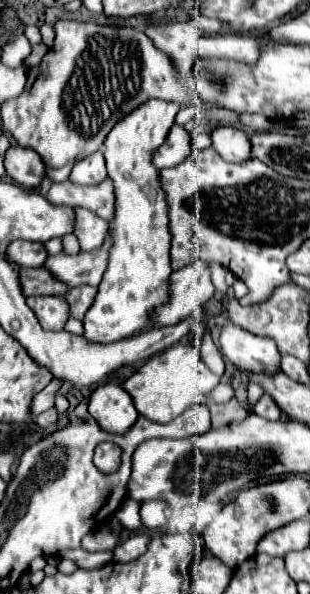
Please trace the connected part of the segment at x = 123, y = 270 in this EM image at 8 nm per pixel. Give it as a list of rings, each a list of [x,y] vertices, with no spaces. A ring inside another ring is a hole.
[[[150,99],[108,133],[104,143],[104,157],[108,177],[114,181],[116,211],[110,221],[110,255],[102,283],[98,285],[96,301],[84,317],[82,337],[88,343],[110,343],[144,329],[148,325],[150,309],[168,299],[168,201],[160,185],[158,169],[152,165],[152,153],[160,147],[174,125],[180,103]],[[166,283],[166,291],[164,291]]]

